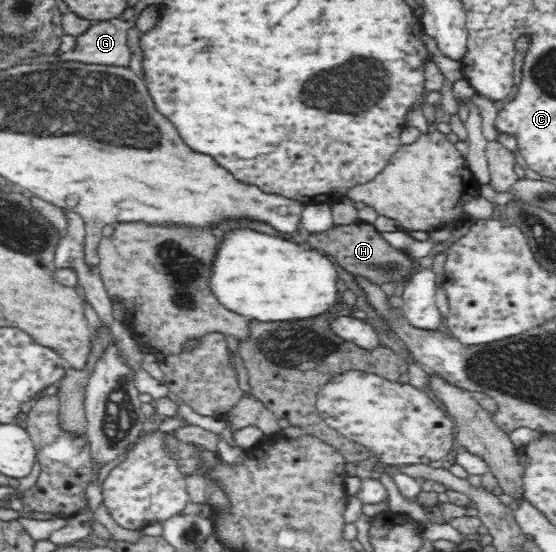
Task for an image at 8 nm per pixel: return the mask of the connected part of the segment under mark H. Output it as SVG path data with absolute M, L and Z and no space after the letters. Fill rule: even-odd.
M362 220L337 227L333 225L321 233L310 233L305 247L321 249L323 253L335 257L341 267L353 276L367 278L378 286L389 283L389 281L402 281L415 266L415 261L411 260L405 252L396 250L386 239L383 239L381 232L377 231L373 224Z

